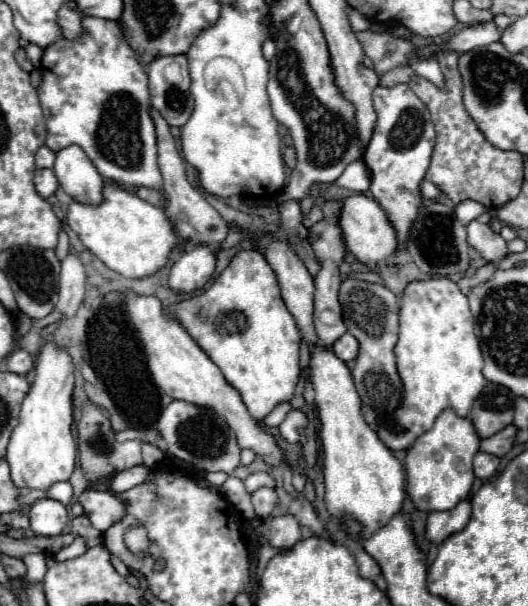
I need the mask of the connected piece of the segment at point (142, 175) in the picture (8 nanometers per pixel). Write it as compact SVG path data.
M82 16L82 36L78 40L60 38L50 44L42 54L40 72L42 84L38 88L38 96L46 118L46 144L54 152L70 144L78 144L94 162L96 170L110 182L122 186L148 186L162 190L162 176L156 162L156 126L152 124L150 116L148 74L144 64L140 64L136 52L128 48L128 40L124 40L124 32L120 32L118 22Z

